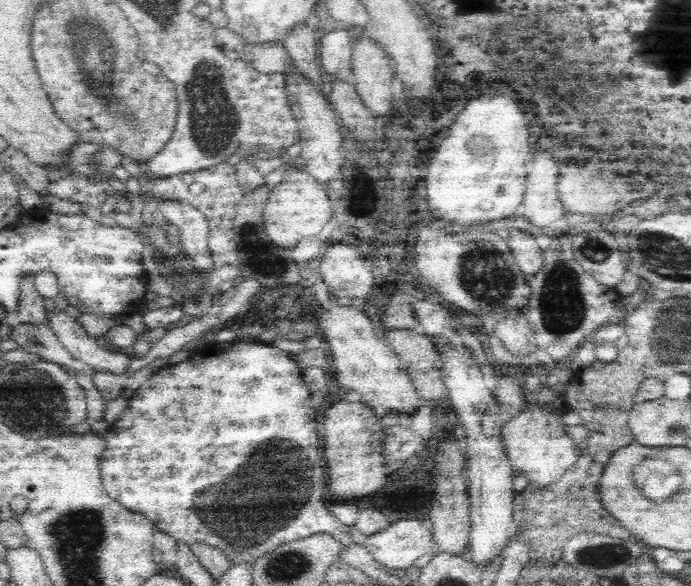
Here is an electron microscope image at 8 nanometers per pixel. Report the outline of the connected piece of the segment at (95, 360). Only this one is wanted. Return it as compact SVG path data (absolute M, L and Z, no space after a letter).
M56 309L48 311L48 318L46 322L48 326L54 331L58 337L60 344L76 359L84 361L93 371L94 370L108 370L114 374L118 374L121 378L126 374L128 366L130 366L130 358L128 355L117 352L109 352L107 349L102 348L100 340L89 337L86 330L80 323L76 322L76 317L70 316L65 310L59 311Z

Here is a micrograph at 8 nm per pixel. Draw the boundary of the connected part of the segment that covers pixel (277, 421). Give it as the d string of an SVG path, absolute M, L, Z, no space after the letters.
M262 342L212 343L202 349L193 350L190 360L182 362L182 357L173 361L168 367L154 373L130 398L122 415L106 431L106 452L102 452L99 462L102 484L106 494L112 500L118 500L124 508L143 514L158 532L164 532L190 546L203 542L214 548L219 548L231 564L252 564L260 556L274 552L282 544L302 540L310 535L328 533L342 543L346 548L352 539L349 526L335 520L334 515L327 509L326 500L322 494L326 492L326 466L324 466L322 443L316 435L316 424L319 421L315 408L310 406L312 392L302 379L302 371L286 351L271 344Z

